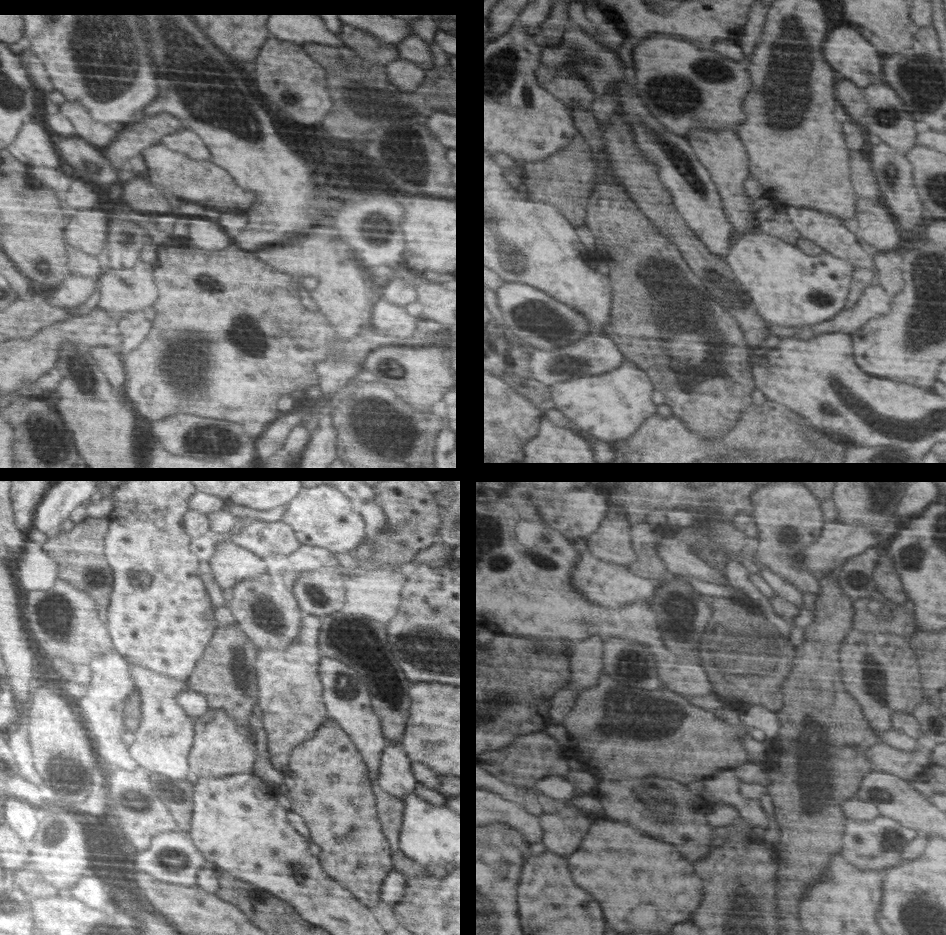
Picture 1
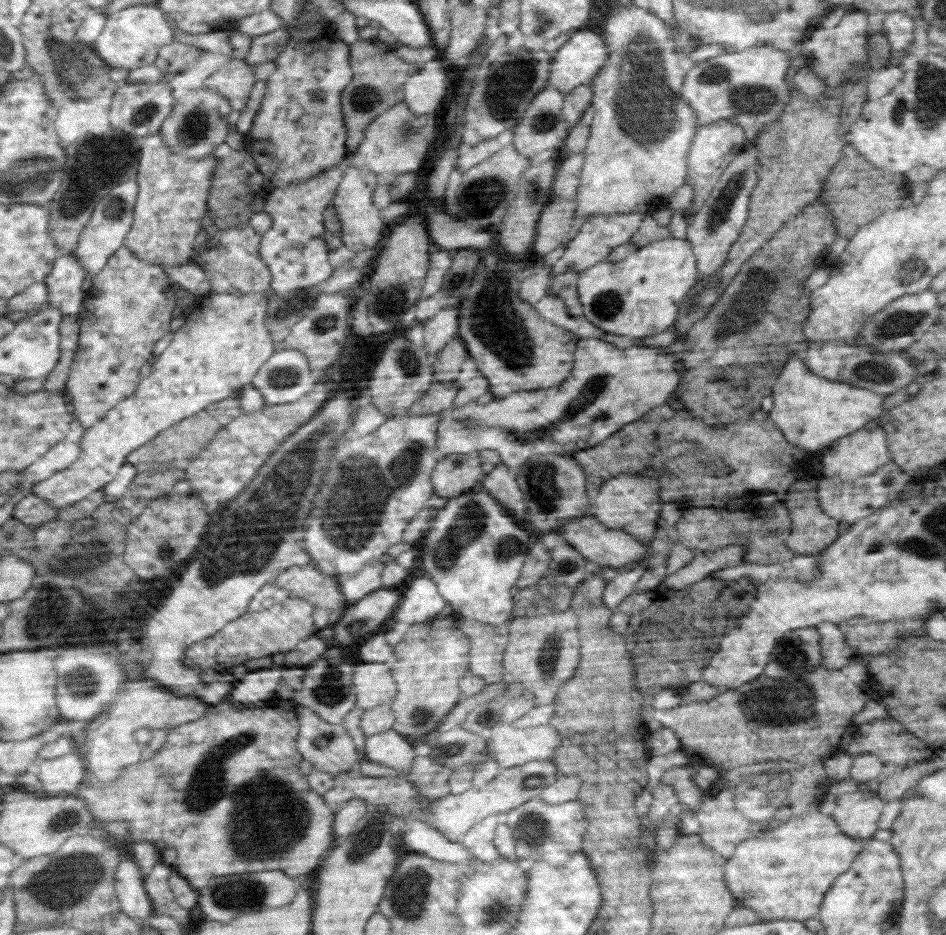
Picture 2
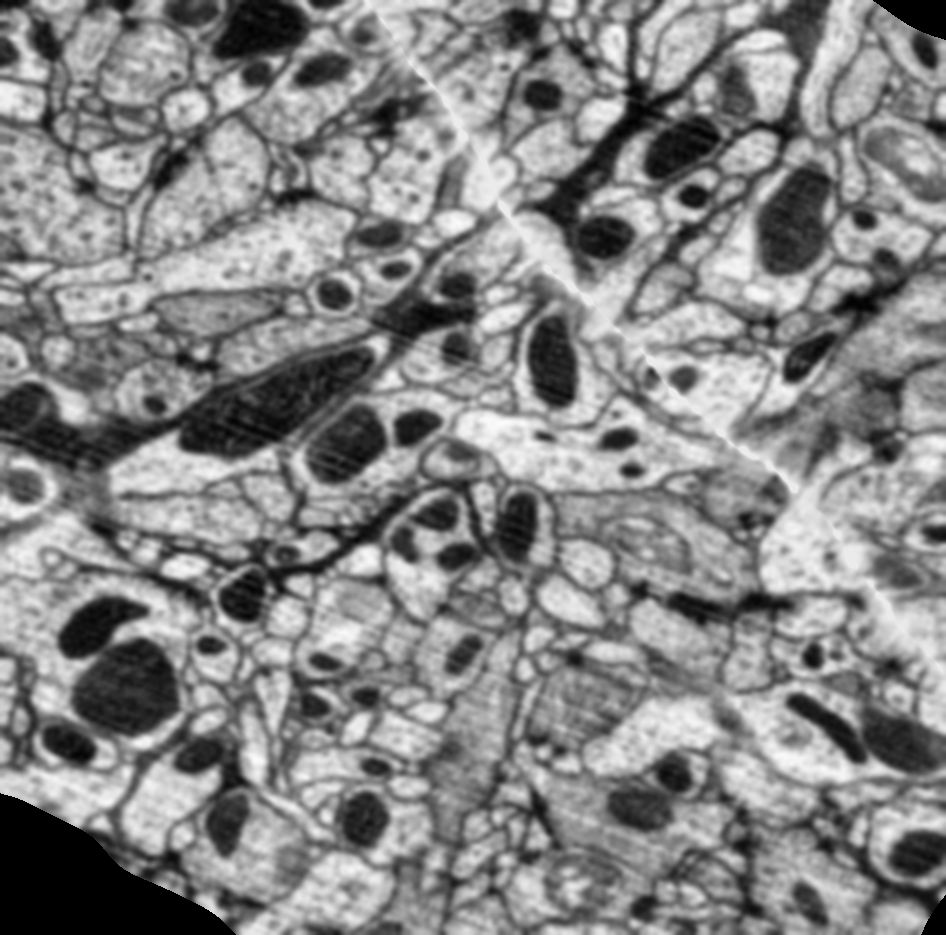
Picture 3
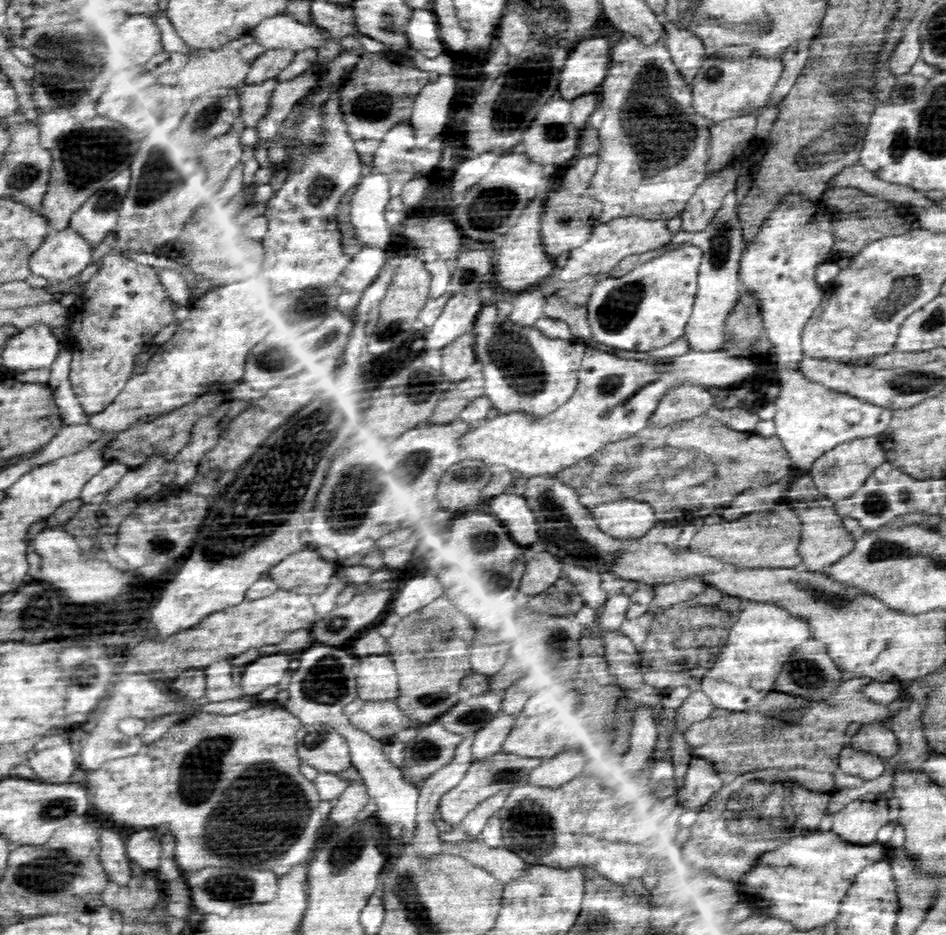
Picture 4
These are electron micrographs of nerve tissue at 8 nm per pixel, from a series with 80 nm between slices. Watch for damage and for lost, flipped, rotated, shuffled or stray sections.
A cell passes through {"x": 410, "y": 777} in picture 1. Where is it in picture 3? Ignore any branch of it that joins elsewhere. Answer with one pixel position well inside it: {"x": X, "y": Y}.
{"x": 186, "y": 108}

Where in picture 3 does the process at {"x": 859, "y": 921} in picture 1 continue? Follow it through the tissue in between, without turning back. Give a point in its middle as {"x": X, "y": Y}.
{"x": 341, "y": 892}

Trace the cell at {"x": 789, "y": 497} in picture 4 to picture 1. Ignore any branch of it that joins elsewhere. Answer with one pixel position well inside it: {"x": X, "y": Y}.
{"x": 612, "y": 543}

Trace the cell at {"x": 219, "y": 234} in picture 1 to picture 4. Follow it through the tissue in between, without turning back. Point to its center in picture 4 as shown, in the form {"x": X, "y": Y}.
{"x": 262, "y": 673}

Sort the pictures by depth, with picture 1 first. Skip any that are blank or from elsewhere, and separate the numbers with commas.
1, 2, 3, 4

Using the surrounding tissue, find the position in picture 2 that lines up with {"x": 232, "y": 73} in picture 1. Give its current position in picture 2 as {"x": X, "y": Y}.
{"x": 223, "y": 526}

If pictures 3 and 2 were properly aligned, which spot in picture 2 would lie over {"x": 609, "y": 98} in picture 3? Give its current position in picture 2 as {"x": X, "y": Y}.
{"x": 427, "y": 72}

